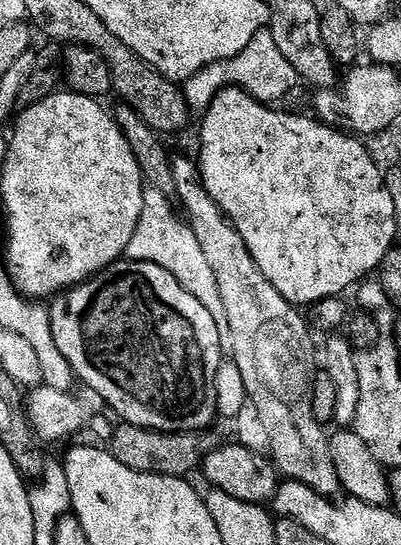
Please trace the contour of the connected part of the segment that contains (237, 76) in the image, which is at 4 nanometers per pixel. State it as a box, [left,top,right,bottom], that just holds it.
[181,29,300,112]

